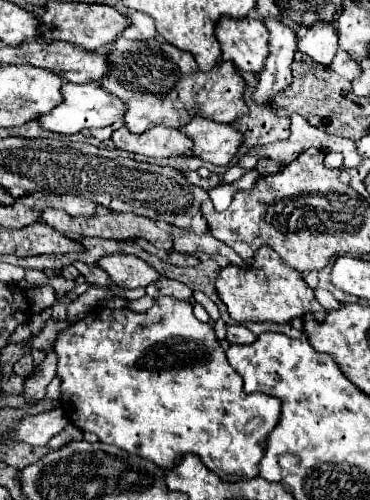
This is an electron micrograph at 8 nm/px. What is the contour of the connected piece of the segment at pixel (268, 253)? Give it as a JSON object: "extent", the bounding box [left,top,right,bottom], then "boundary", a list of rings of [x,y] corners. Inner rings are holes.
{"extent":[216,245,327,323],"boundary":[[[262,245],[256,251],[252,265],[246,269],[238,265],[222,267],[218,271],[216,291],[224,301],[224,305],[228,307],[230,317],[238,323],[244,323],[244,321],[288,323],[294,317],[302,317],[310,309],[318,321],[323,321],[327,315],[327,311],[314,300],[314,291],[304,283],[302,275],[296,269],[290,269],[288,265],[284,265],[282,259],[274,253],[274,249],[266,245]]]}

